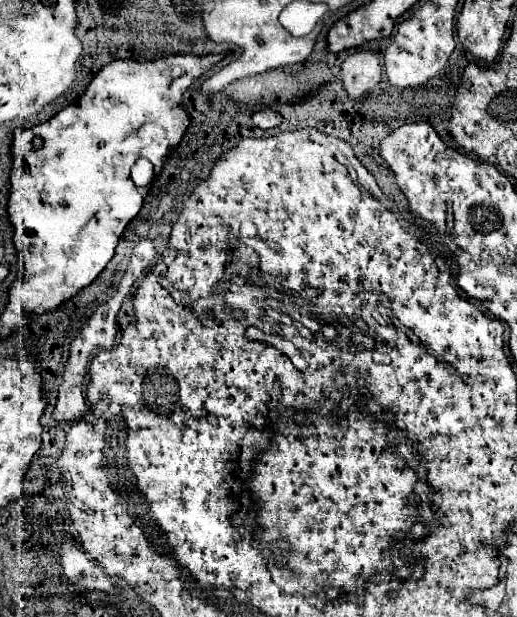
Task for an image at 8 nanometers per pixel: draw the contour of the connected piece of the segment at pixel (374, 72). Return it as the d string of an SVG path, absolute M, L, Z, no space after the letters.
M355 52L341 64L341 78L351 98L361 98L381 80L381 66L373 52Z

